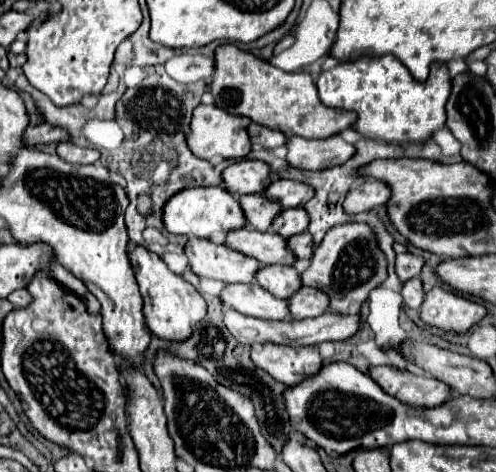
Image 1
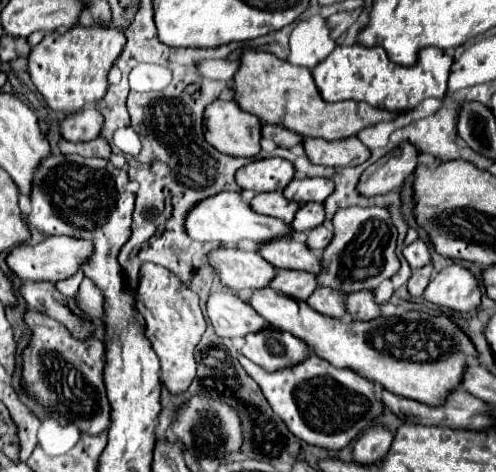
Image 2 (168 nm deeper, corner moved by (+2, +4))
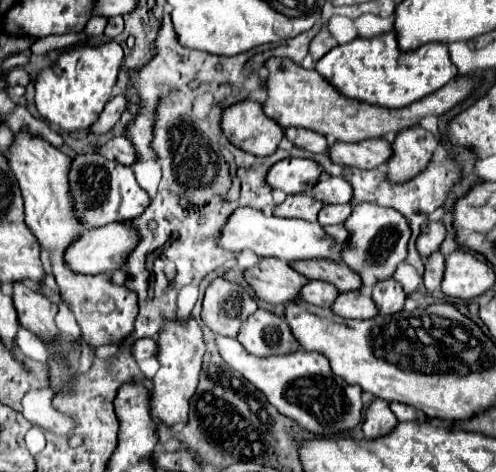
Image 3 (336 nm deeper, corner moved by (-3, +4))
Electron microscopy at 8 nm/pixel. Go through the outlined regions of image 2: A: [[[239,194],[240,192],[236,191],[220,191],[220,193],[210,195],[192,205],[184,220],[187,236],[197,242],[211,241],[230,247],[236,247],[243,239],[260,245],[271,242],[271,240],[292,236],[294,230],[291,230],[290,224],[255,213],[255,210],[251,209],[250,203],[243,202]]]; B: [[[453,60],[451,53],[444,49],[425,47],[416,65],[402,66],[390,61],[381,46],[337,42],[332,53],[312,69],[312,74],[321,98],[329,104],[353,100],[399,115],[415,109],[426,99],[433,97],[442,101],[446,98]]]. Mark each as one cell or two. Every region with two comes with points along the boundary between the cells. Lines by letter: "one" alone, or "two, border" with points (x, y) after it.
A: one
B: one

